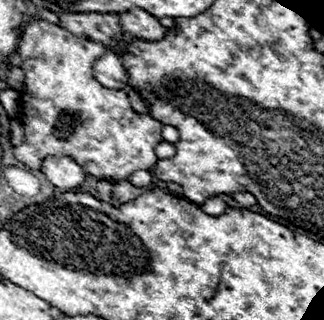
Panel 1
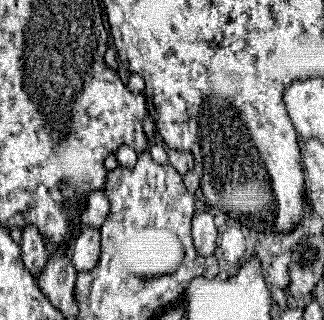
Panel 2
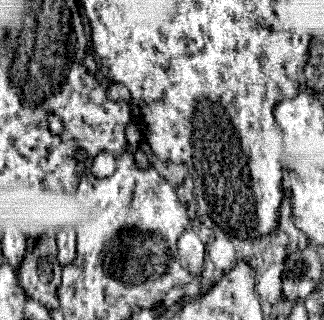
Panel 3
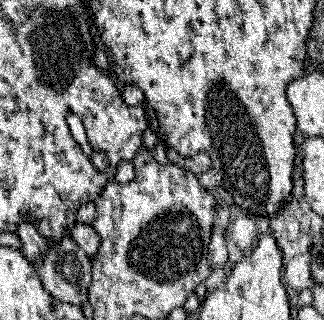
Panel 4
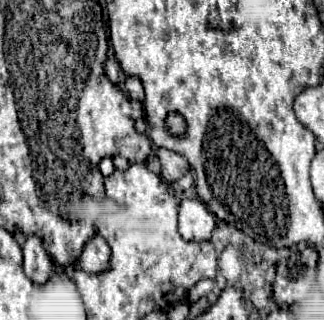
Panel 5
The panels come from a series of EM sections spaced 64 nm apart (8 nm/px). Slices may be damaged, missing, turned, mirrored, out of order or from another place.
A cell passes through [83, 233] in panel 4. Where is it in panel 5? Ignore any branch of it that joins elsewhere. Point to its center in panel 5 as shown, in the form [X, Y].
[96, 259]

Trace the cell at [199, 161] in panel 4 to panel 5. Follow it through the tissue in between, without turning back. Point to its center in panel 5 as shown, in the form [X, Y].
[173, 165]

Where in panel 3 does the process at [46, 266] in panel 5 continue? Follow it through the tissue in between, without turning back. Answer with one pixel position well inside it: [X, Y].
[15, 246]

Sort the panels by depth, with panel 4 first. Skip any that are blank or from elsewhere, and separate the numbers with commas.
4, 3, 2, 1, 5

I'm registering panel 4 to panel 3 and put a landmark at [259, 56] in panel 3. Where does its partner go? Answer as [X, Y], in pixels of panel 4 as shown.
[268, 43]

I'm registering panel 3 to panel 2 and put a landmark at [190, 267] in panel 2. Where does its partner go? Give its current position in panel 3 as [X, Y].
[171, 276]

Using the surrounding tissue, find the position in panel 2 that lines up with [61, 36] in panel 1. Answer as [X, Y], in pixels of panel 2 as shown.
[86, 319]

